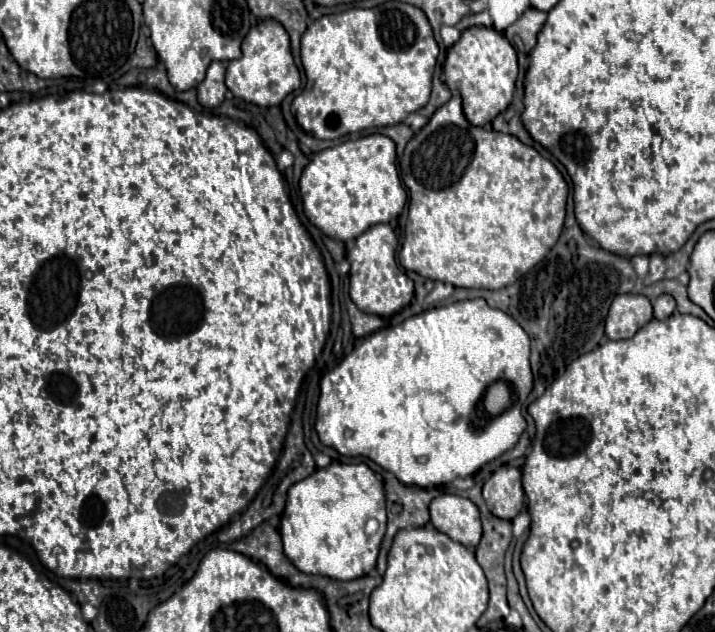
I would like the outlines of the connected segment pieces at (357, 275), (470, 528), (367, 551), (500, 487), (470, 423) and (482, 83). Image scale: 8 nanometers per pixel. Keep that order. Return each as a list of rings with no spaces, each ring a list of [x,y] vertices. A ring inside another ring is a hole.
[[[375,224],[351,242],[347,250],[347,260],[351,262],[349,296],[361,312],[387,318],[411,302],[413,280],[399,268],[396,259],[398,243],[397,233],[389,224]]]
[[[441,494],[431,502],[431,524],[451,540],[475,548],[481,540],[481,520],[477,506],[455,494]]]
[[[333,462],[327,468],[319,468],[313,476],[299,480],[287,492],[287,506],[281,518],[283,552],[291,564],[305,574],[321,574],[333,580],[355,580],[375,568],[381,538],[385,534],[387,510],[383,481],[373,474],[367,464],[341,464]]]
[[[501,466],[483,486],[483,498],[493,516],[511,520],[515,518],[525,502],[521,486],[521,470],[511,466]]]
[[[483,298],[475,300],[463,300],[463,302],[453,302],[449,306],[441,308],[431,308],[425,310],[417,316],[407,318],[405,322],[395,326],[389,326],[359,340],[354,349],[344,356],[342,360],[321,378],[319,404],[317,404],[317,420],[315,420],[315,430],[319,434],[319,440],[335,448],[343,456],[365,456],[379,464],[383,470],[393,472],[397,480],[405,486],[419,486],[419,488],[429,488],[429,486],[441,486],[449,484],[455,478],[467,478],[475,474],[483,464],[499,458],[503,452],[513,448],[527,428],[525,418],[521,416],[521,406],[527,400],[529,392],[533,388],[533,374],[529,366],[529,336],[527,332],[505,312],[491,308]]]
[[[473,26],[467,28],[461,38],[451,46],[445,60],[445,84],[451,90],[457,90],[463,98],[463,112],[469,124],[485,126],[499,112],[503,112],[515,90],[517,78],[517,54],[509,40],[493,28]]]

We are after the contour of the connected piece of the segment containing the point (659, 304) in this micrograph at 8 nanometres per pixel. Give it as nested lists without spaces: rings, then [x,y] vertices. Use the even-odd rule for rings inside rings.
[[[661,294],[661,296],[653,302],[653,316],[655,316],[657,320],[669,318],[673,312],[675,312],[675,300],[673,300],[673,296],[669,296],[669,294]]]

